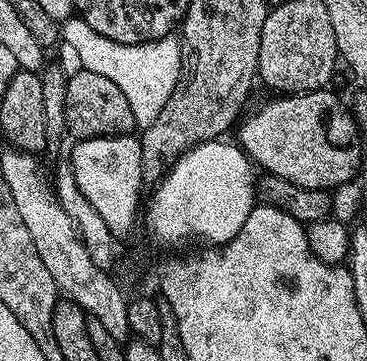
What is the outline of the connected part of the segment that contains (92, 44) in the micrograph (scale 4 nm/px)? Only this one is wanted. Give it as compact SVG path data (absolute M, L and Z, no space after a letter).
M72 16L62 23L61 38L73 53L79 57L78 65L89 72L98 72L113 80L121 92L125 92L125 100L129 100L129 108L133 108L136 127L142 128L153 124L157 112L165 108L165 100L179 83L179 72L183 69L178 37L168 36L152 42L141 44L117 44L117 40L109 40L78 16Z

